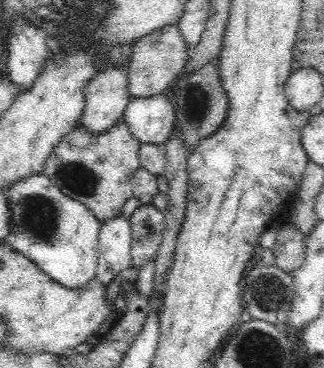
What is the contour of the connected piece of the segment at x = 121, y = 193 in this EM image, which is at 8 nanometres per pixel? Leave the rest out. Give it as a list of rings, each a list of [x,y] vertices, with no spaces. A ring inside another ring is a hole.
[[[123,119],[118,120],[109,131],[95,132],[88,131],[87,128],[79,126],[79,123],[70,129],[67,135],[61,137],[61,141],[57,143],[50,152],[49,157],[45,161],[43,173],[51,180],[53,185],[56,185],[67,196],[72,196],[73,199],[80,200],[89,208],[89,212],[97,217],[101,223],[114,219],[122,213],[122,207],[130,197],[134,197],[132,190],[132,175],[141,168],[138,153],[142,143],[132,132],[128,130],[127,124]]]

